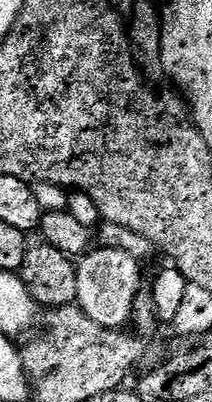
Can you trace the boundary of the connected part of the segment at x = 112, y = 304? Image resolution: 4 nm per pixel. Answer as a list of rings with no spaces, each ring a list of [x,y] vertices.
[[[93,249],[84,255],[79,263],[76,275],[78,276],[78,296],[76,302],[94,324],[103,326],[105,330],[117,330],[133,321],[136,309],[136,296],[141,293],[140,286],[141,263],[134,255],[125,250]]]

